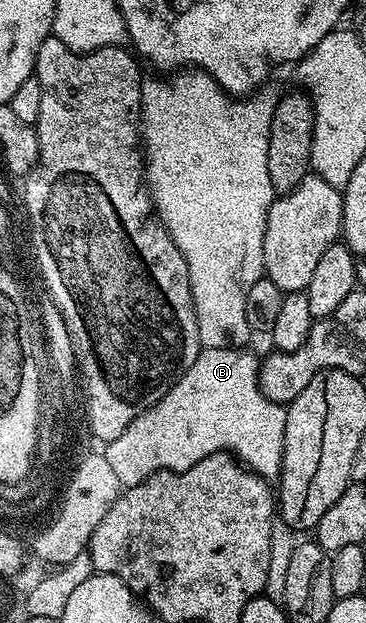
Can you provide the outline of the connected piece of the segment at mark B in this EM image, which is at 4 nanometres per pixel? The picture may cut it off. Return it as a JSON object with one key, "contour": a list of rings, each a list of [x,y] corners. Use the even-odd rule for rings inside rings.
{"contour":[[[245,346],[239,348],[202,348],[200,354],[195,358],[195,362],[191,362],[188,370],[169,387],[167,394],[161,401],[153,404],[147,411],[135,418],[135,421],[131,422],[131,426],[119,438],[110,440],[104,445],[103,455],[107,458],[107,462],[110,463],[111,470],[114,471],[115,476],[126,487],[141,484],[153,472],[182,472],[183,470],[187,470],[191,466],[203,462],[203,458],[215,454],[218,450],[224,450],[232,454],[250,472],[254,472],[256,476],[263,476],[270,482],[276,481],[280,477],[281,463],[283,462],[283,434],[287,426],[287,408],[284,404],[271,402],[263,394],[263,390],[257,381],[259,375],[259,356],[256,356],[253,352],[248,352],[249,350]]]}

